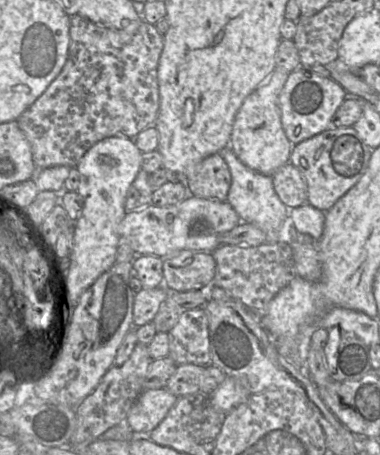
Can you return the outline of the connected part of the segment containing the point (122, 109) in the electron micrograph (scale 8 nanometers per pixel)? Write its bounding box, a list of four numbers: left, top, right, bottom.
[16,16,164,169]

